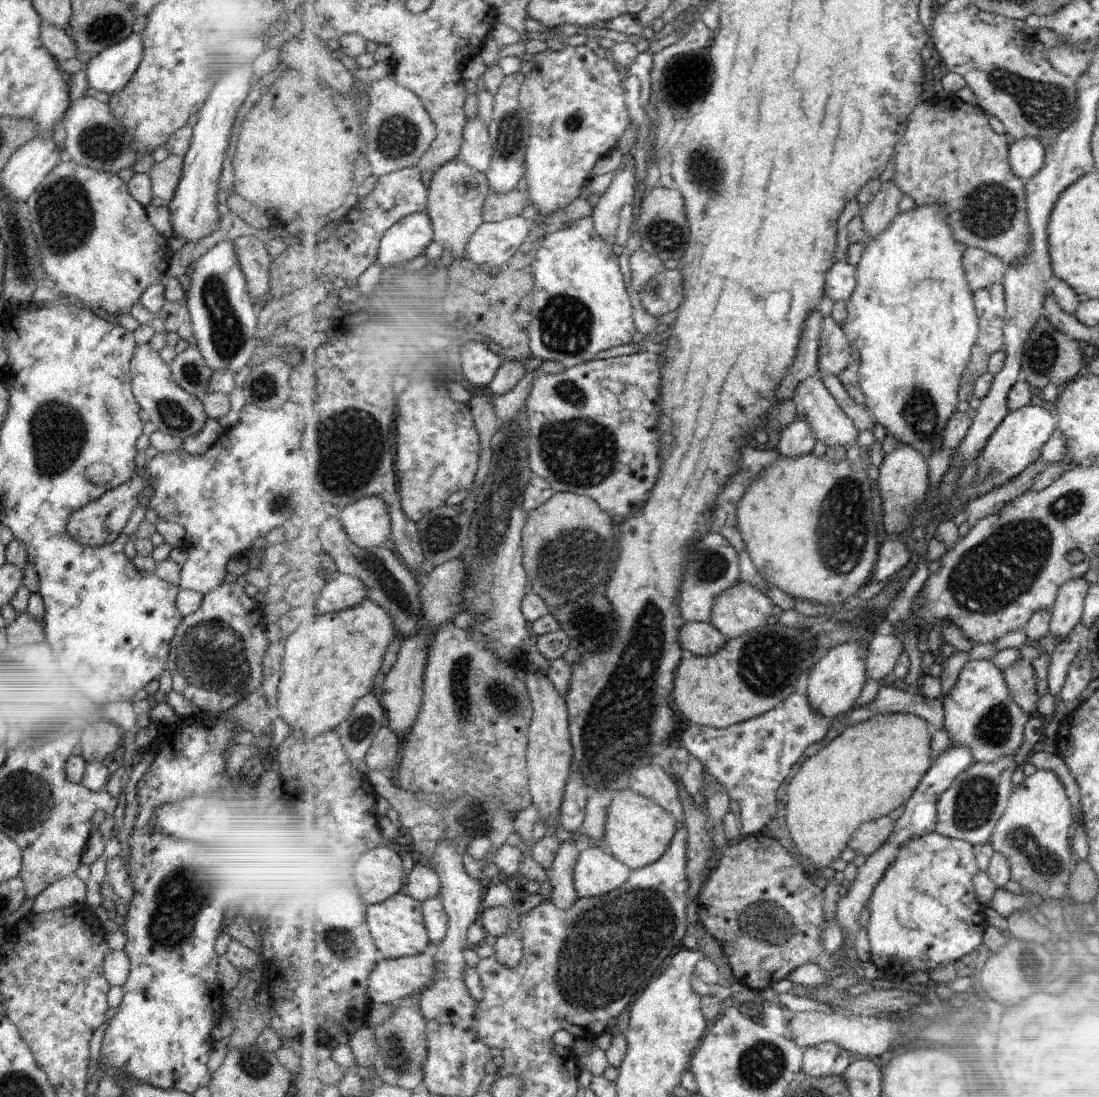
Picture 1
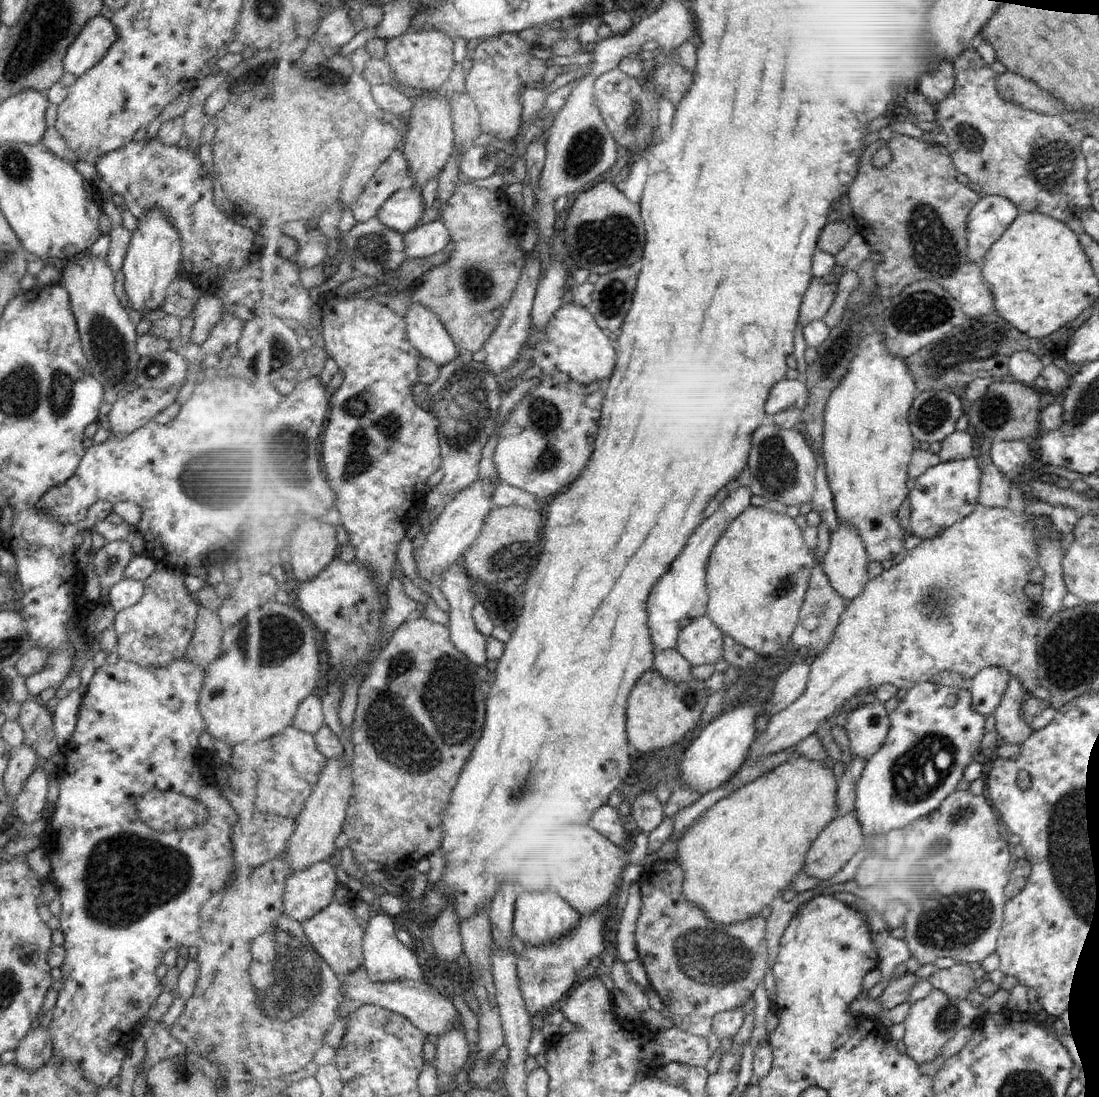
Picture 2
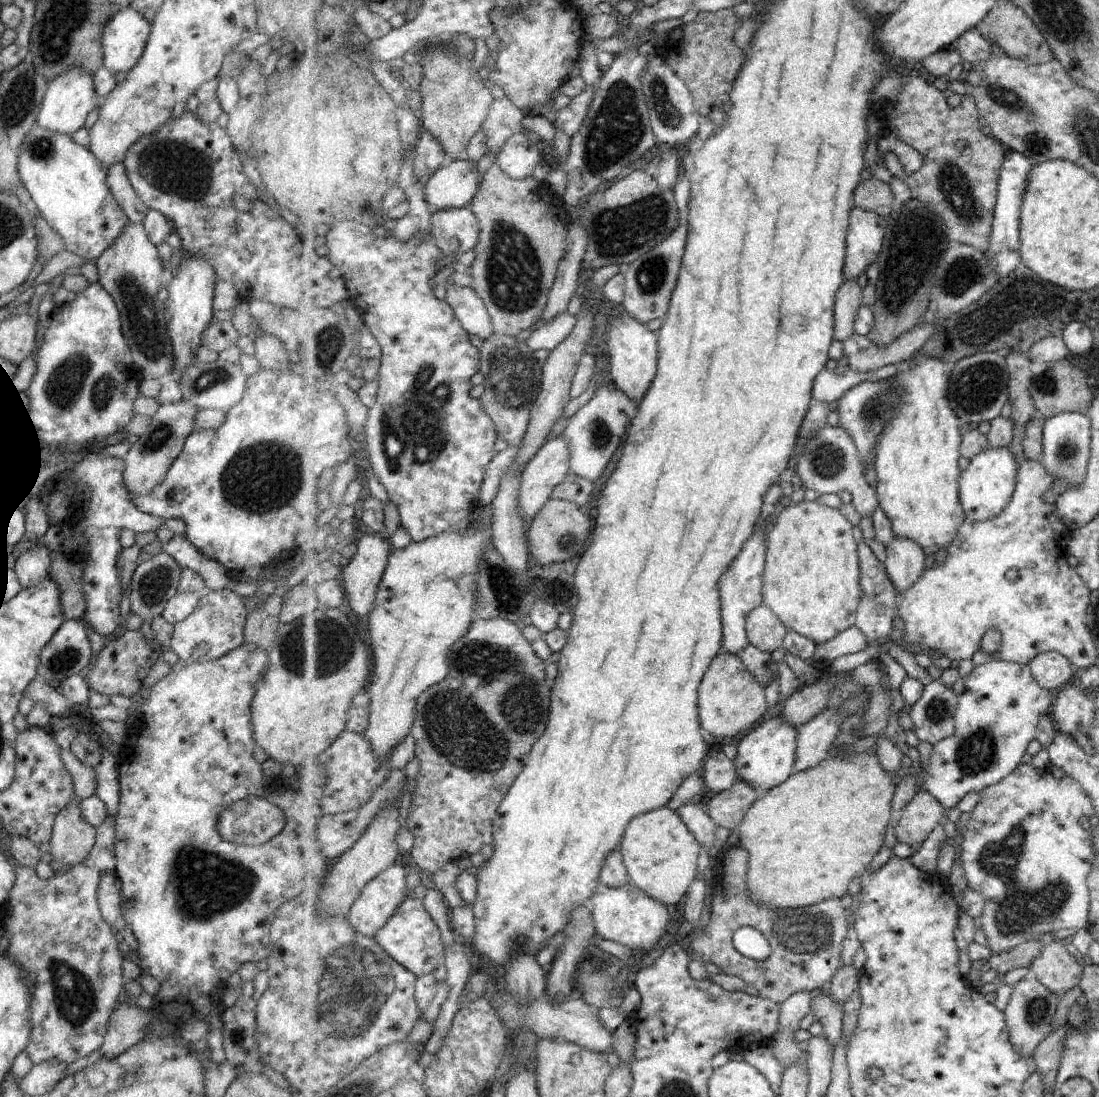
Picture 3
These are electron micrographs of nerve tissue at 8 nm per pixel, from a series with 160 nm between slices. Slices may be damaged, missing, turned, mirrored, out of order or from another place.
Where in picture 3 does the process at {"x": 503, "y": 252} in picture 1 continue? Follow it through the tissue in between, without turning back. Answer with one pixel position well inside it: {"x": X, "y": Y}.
{"x": 456, "y": 230}

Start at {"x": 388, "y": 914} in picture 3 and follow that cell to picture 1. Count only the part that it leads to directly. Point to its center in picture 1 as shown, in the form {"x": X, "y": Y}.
{"x": 380, "y": 875}

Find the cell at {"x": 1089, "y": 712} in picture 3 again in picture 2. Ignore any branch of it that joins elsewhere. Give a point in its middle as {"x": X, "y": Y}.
{"x": 1013, "y": 728}

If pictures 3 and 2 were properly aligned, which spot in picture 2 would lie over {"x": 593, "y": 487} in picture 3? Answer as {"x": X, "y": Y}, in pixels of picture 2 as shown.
{"x": 541, "y": 495}

